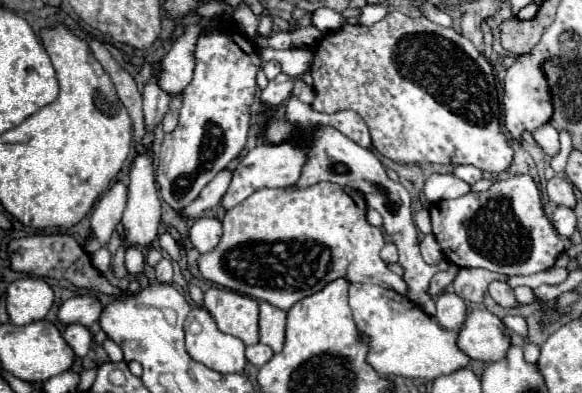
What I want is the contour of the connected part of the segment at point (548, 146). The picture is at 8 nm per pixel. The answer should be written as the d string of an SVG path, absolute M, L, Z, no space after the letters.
M549 123L541 125L539 129L535 129L533 139L543 147L543 151L547 155L555 155L559 151L559 133Z

